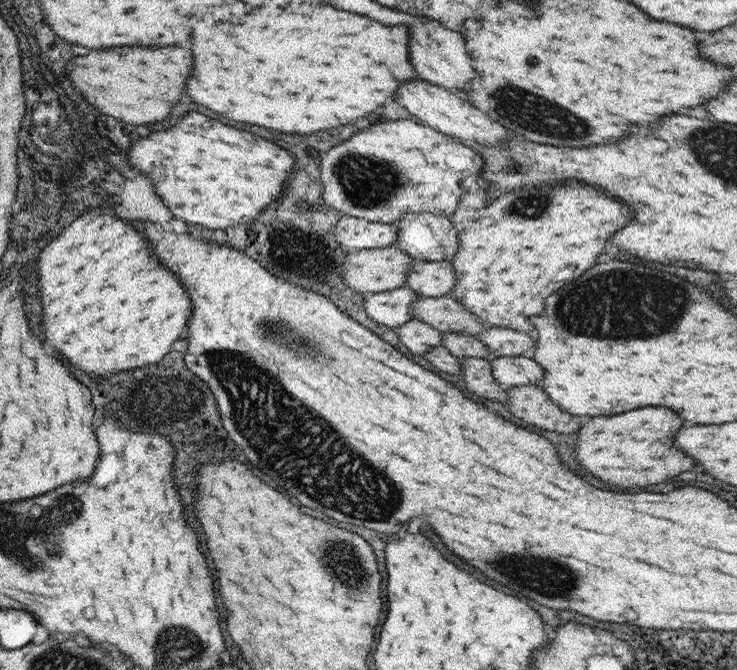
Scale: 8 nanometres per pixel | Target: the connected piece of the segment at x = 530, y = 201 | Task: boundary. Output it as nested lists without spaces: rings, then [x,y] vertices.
[[[567,182],[567,184],[561,184],[561,186],[547,184],[547,186],[545,186],[545,200],[543,200],[543,186],[537,186],[537,188],[535,188],[535,185],[533,185],[533,188],[523,187],[512,190],[512,192],[507,190],[507,192],[503,192],[495,197],[489,203],[489,206],[485,207],[485,210],[478,217],[479,220],[475,220],[475,222],[472,220],[466,227],[458,231],[459,246],[457,253],[448,259],[451,266],[453,266],[453,270],[455,270],[457,284],[455,284],[455,288],[453,288],[453,294],[449,292],[448,295],[455,296],[464,307],[471,310],[471,314],[475,312],[475,316],[481,318],[482,323],[487,324],[489,327],[509,328],[509,326],[511,326],[511,328],[515,328],[515,330],[518,331],[526,330],[526,332],[531,332],[532,326],[525,322],[523,318],[539,316],[543,296],[549,296],[551,292],[563,288],[565,284],[569,284],[571,280],[575,280],[579,274],[583,274],[585,270],[589,270],[589,268],[595,264],[597,256],[603,252],[603,244],[609,240],[609,236],[611,236],[617,228],[623,228],[623,226],[631,220],[631,214],[633,214],[631,208],[627,208],[625,204],[621,204],[621,202],[617,202],[615,198],[607,196],[605,192],[595,190],[593,186],[587,186],[587,184],[581,186],[581,184],[577,184],[577,182]]]

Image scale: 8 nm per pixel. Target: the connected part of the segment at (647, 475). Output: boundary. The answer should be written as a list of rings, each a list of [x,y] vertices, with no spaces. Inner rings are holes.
[[[645,406],[617,416],[597,416],[577,432],[577,462],[601,482],[613,486],[649,486],[659,484],[693,466],[693,460],[673,448],[671,436],[683,426],[683,420],[669,408]]]

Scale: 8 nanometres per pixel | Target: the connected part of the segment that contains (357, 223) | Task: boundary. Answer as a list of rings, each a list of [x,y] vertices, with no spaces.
[[[342,215],[334,226],[335,240],[349,252],[391,247],[397,236],[397,225],[376,223],[354,216]]]

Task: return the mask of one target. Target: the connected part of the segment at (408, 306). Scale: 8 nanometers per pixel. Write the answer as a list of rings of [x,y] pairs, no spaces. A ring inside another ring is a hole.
[[[403,286],[363,296],[366,315],[378,325],[394,329],[412,319],[412,304],[419,294]]]

